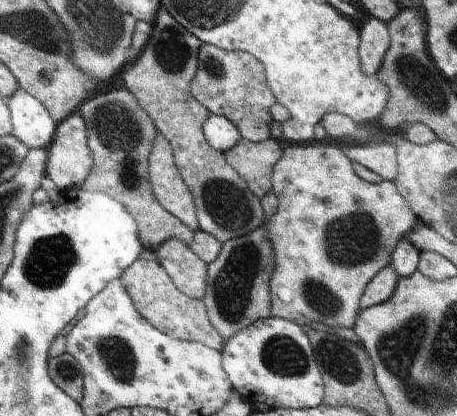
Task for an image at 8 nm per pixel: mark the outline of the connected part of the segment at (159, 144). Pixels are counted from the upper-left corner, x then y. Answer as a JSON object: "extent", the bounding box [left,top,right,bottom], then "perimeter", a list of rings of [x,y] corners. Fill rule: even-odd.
{"extent":[148,132,199,232],"perimeter":[[[159,132],[148,158],[148,173],[155,200],[169,213],[182,220],[193,232],[199,230],[189,187],[176,167],[171,144]]]}

